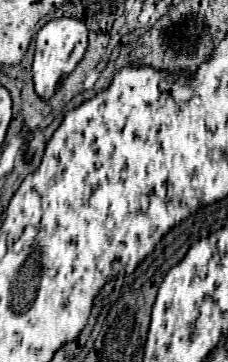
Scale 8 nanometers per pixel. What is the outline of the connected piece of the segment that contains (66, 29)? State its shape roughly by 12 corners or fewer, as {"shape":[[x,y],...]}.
{"shape":[[52,19],[38,31],[32,79],[50,99],[84,57],[80,19]]}

